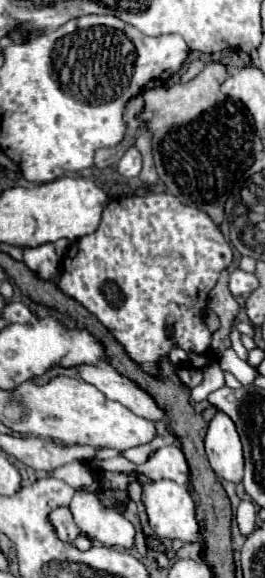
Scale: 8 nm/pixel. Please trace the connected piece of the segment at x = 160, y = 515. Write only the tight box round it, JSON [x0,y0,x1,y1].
[143,480,199,542]

